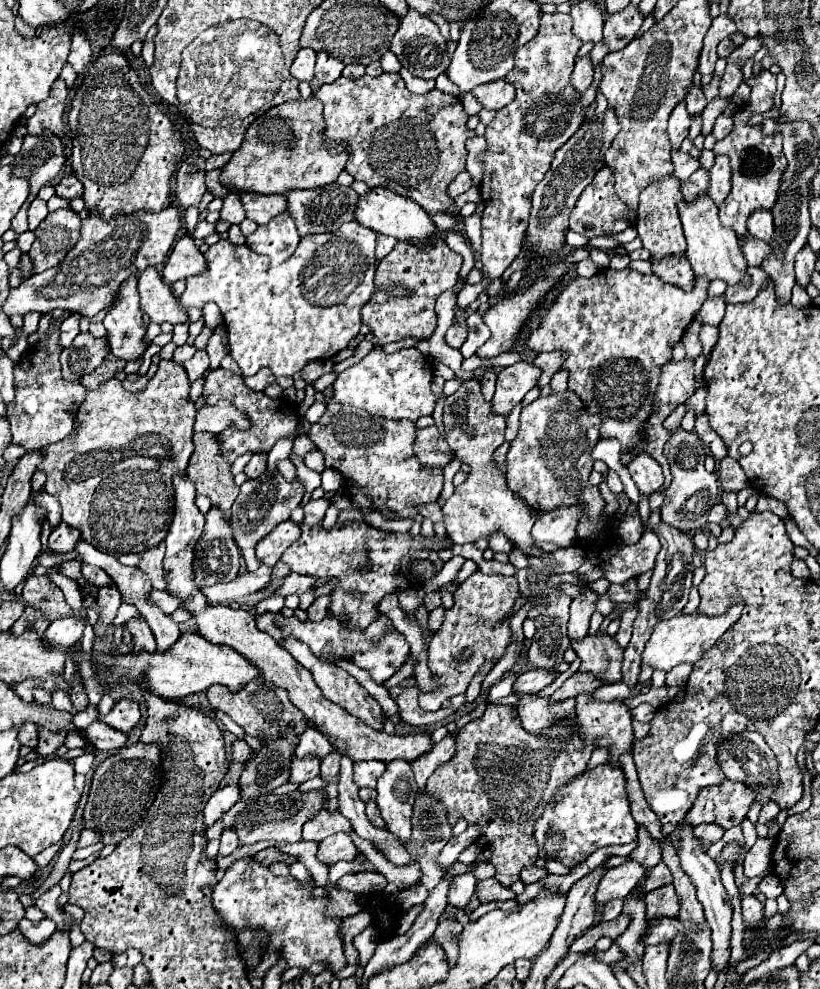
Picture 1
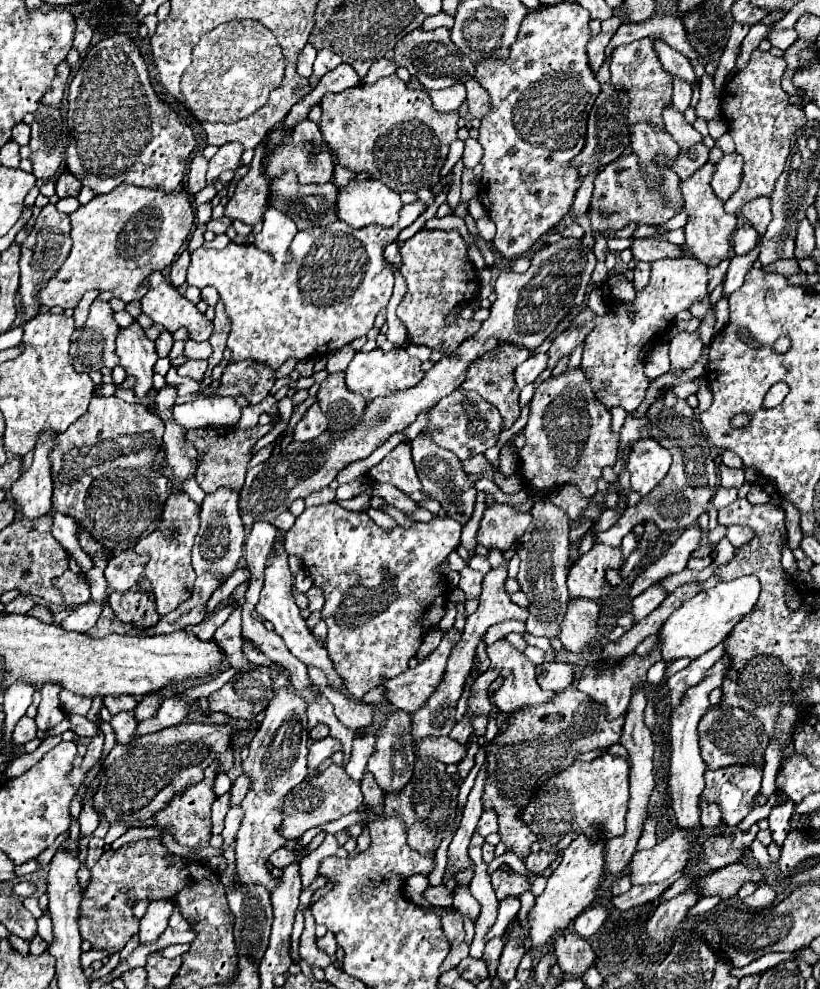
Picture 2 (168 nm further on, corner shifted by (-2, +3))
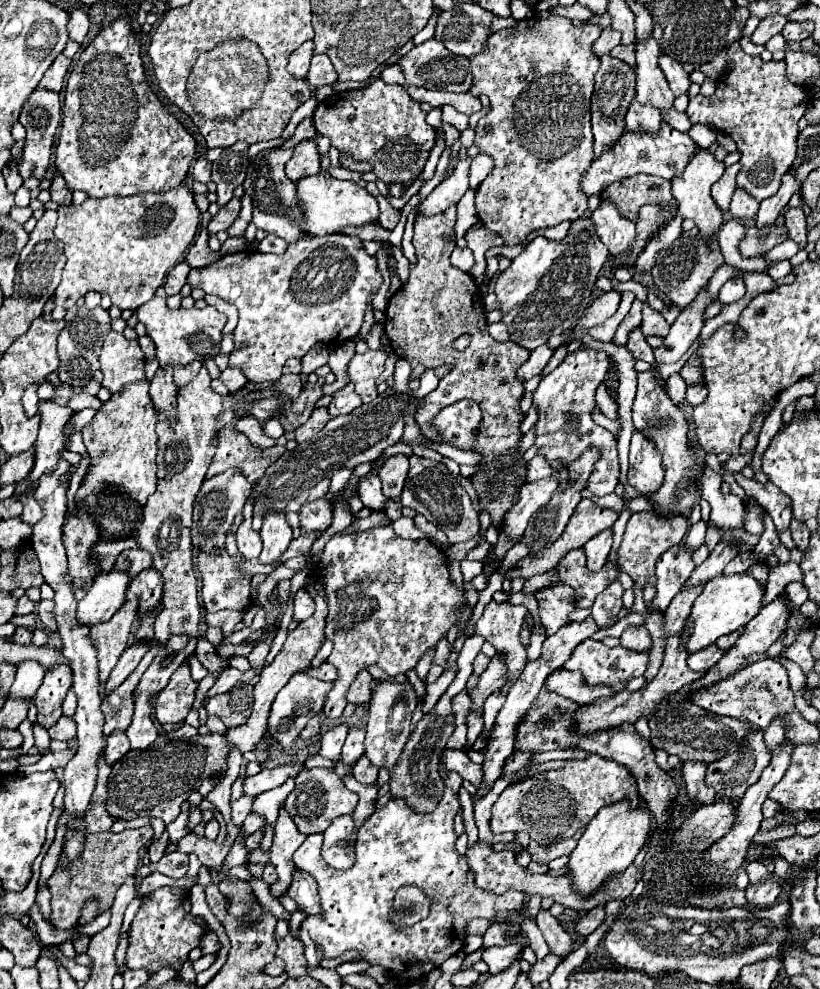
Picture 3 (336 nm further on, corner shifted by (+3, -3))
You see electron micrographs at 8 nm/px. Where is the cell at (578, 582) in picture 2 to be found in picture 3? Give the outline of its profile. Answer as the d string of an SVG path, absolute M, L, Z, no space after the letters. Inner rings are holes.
M608 528L608 530L600 532L598 536L594 536L592 540L588 540L584 544L586 558L588 558L588 562L586 562L588 570L596 572L596 570L600 570L606 564L610 548L612 548L612 536L614 536L614 532L612 532L612 528Z

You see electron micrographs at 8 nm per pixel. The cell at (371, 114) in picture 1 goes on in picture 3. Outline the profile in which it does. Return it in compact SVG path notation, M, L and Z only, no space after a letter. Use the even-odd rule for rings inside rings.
M382 80L360 90L332 94L318 102L312 120L316 130L332 140L334 148L348 152L358 162L368 162L374 168L376 178L386 184L404 184L418 176L436 138L434 128L426 124L426 114L422 112L420 102L412 100L404 86L386 84Z

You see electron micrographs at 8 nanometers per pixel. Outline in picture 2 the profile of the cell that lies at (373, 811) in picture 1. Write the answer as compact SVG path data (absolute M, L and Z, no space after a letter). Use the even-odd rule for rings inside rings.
M367 772L361 780L361 790L363 790L363 796L365 796L365 804L367 808L375 808L375 806L383 806L383 792L377 788L377 782L373 778L371 772Z

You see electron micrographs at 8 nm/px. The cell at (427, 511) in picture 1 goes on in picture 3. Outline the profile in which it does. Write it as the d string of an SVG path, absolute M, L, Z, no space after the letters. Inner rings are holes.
M364 474L360 478L360 484L358 484L358 496L362 500L362 504L370 510L382 510L384 508L384 502L388 498L384 498L382 494L382 486L380 486L380 478L378 474Z

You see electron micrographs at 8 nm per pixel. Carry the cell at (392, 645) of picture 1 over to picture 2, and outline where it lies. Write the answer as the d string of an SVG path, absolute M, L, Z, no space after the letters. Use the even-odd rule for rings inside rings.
M337 502L307 508L297 516L293 528L285 538L285 552L303 562L303 570L311 576L313 584L325 594L321 614L327 614L327 652L335 670L345 680L345 692L361 700L363 694L381 686L385 680L399 676L407 670L407 662L415 656L423 636L431 626L437 626L445 614L447 580L437 574L437 566L459 546L461 524L453 518L435 516L431 522L417 522L411 528L383 530L365 512L351 512Z

